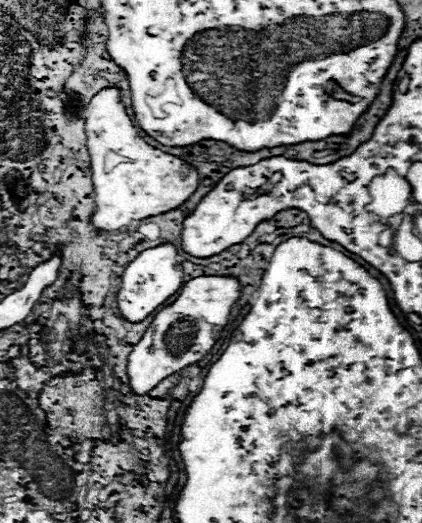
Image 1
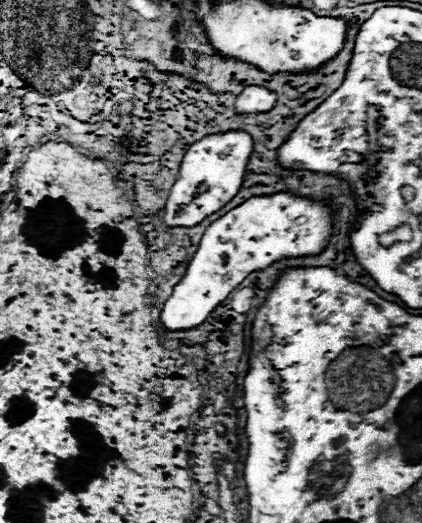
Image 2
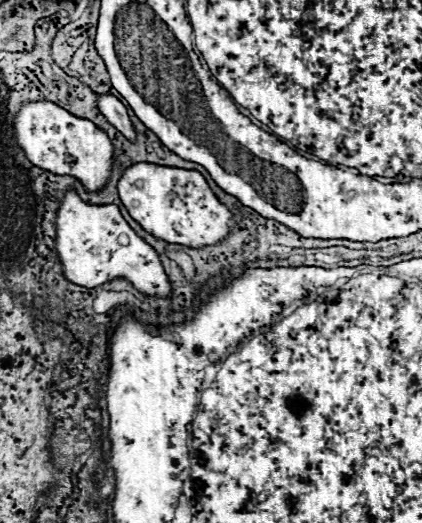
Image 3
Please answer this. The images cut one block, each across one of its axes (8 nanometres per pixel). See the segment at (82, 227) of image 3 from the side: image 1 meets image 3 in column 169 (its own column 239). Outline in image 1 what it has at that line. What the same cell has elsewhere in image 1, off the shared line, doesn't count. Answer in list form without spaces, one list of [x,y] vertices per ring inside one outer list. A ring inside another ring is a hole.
[[[198,276],[188,280],[176,302],[162,308],[128,354],[128,380],[136,394],[150,392],[166,376],[202,360],[220,338],[234,302],[240,298],[242,284],[236,276]]]

